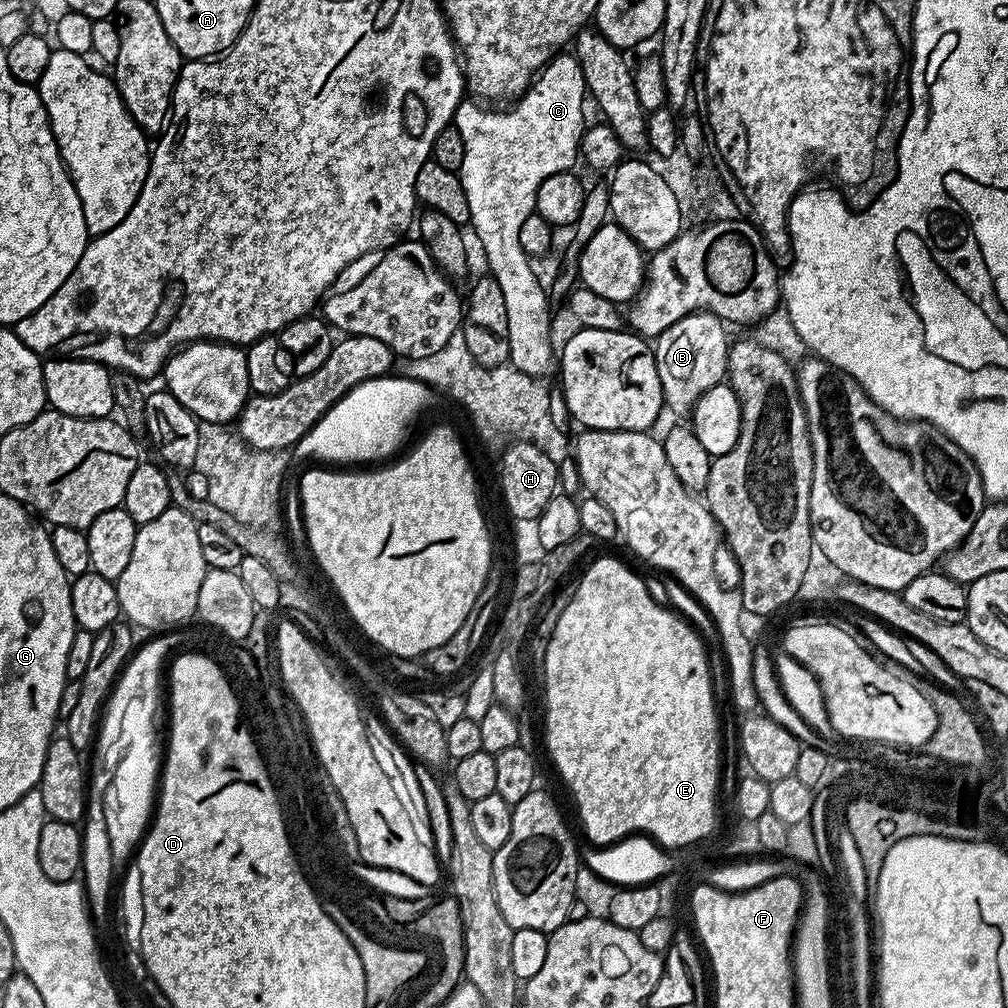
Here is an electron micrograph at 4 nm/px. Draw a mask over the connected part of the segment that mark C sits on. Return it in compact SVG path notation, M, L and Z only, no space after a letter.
M557 54L549 60L547 66L540 70L539 76L535 77L531 88L519 97L505 112L495 112L495 107L485 106L483 103L477 102L472 98L464 98L456 108L454 115L454 127L458 130L458 134L462 134L462 142L466 142L466 155L462 158L462 166L459 170L459 177L462 182L462 188L466 192L467 205L470 206L470 228L476 231L476 236L480 239L480 248L486 256L487 271L496 283L500 285L504 304L506 306L506 315L508 317L508 342L509 342L509 365L518 371L530 376L539 378L547 377L546 374L556 364L556 350L552 348L552 320L550 318L550 304L548 302L548 292L538 284L538 280L534 276L531 266L531 256L528 252L522 250L522 242L520 235L522 234L522 222L526 222L526 218L530 218L536 210L536 199L538 198L538 186L542 186L542 182L546 182L546 178L550 178L550 174L558 174L559 172L567 172L575 169L578 164L578 157L581 155L580 141L584 139L586 131L586 123L584 124L584 100L586 104L586 89L584 79L582 78L582 66L575 55Z

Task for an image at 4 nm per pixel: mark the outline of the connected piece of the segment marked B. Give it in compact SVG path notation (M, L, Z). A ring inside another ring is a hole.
M691 312L686 318L674 322L661 336L655 337L654 351L656 353L656 365L658 366L658 382L662 382L662 394L667 411L673 412L676 418L684 418L691 413L692 406L710 386L718 386L725 383L728 374L728 350L730 339L728 340L729 329L725 321L713 312Z

